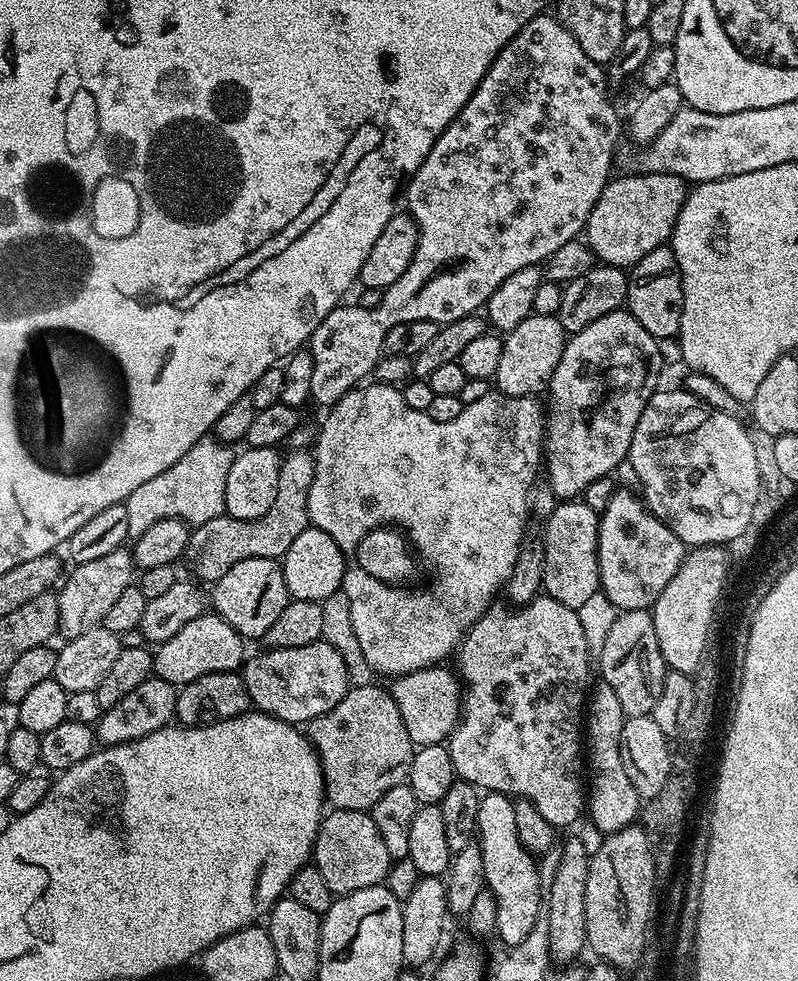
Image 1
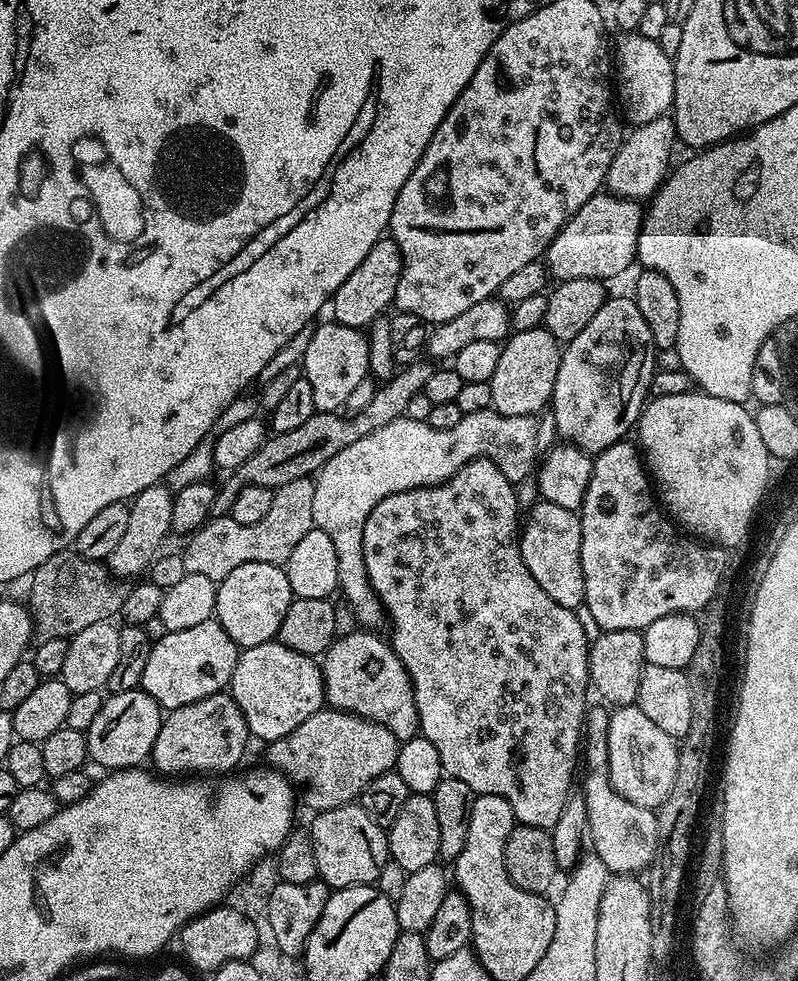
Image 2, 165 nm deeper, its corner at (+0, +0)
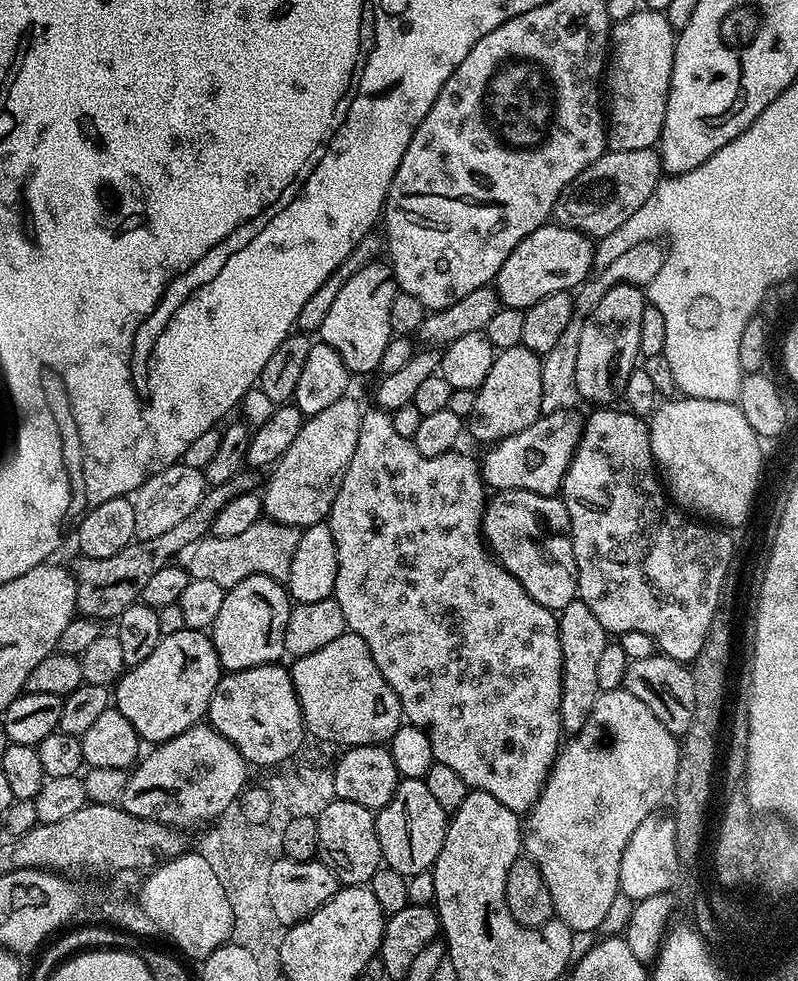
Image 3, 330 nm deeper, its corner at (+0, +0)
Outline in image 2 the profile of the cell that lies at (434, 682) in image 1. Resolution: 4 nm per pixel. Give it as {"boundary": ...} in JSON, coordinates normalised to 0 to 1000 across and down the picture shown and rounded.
{"boundary":[[[445,642],[422,647],[421,651],[404,670],[406,686],[406,713],[417,723],[441,726],[456,734],[476,737],[489,744],[501,756],[511,754],[524,746],[521,732],[521,717],[516,706],[516,696],[504,679],[501,672],[494,667],[490,655],[485,651],[475,652],[472,645],[466,642]]]}

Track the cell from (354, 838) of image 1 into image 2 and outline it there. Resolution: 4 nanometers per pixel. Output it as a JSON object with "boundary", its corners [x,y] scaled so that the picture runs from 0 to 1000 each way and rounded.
{"boundary":[[[446,818],[396,828],[393,834],[388,851],[393,858],[393,875],[398,875],[400,896],[416,907],[470,902],[479,891],[479,883],[489,880],[485,847],[472,842],[469,834],[464,834]]]}

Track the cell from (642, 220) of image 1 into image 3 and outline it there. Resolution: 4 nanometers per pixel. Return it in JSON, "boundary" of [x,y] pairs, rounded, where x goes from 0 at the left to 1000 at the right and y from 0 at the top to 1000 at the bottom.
{"boundary":[[[688,226],[659,239],[659,243],[654,243],[654,247],[649,247],[644,255],[639,255],[639,263],[629,267],[619,293],[630,313],[660,316],[664,312],[679,308],[679,304],[689,304],[689,300],[724,295],[743,277],[743,246],[723,233]]]}

